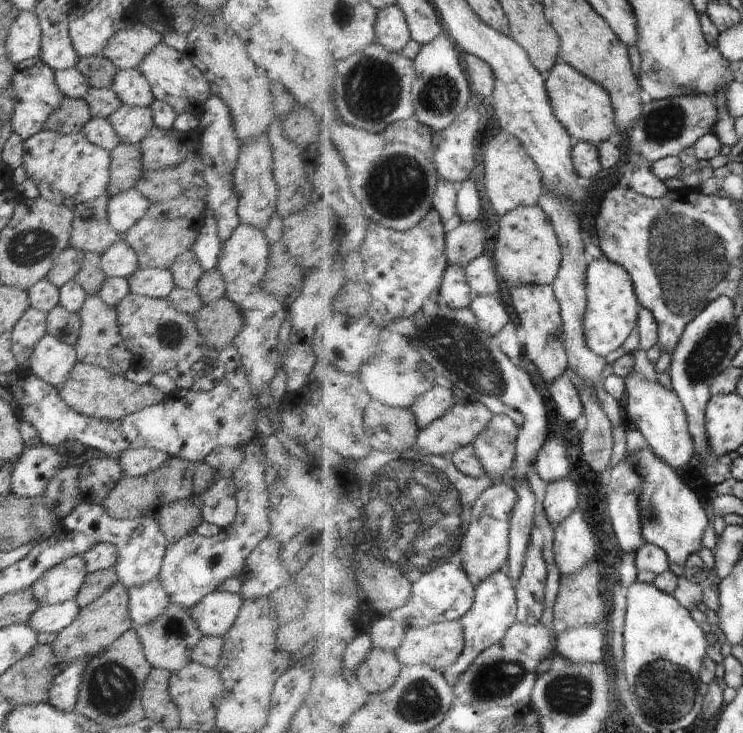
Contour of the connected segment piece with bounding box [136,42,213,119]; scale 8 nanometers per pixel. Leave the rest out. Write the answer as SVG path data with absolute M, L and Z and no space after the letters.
M160 42L142 58L136 70L148 80L153 97L172 106L177 115L188 112L199 119L204 114L204 104L213 94L210 85L185 52Z

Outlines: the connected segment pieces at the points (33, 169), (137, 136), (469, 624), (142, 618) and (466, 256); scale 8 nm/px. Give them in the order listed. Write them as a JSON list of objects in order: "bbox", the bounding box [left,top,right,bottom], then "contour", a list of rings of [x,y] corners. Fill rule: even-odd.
[{"bbox":[22,130,111,209],"contour":[[[42,130],[27,138],[23,147],[22,162],[27,178],[34,182],[39,196],[48,202],[73,209],[107,194],[111,164],[109,152],[88,142],[84,134]]]},{"bbox":[107,105,155,143],"contour":[[[122,105],[107,118],[121,143],[140,143],[155,126],[152,110]]]},{"bbox":[446,572,518,686],"contour":[[[496,572],[490,578],[486,578],[482,584],[477,586],[477,601],[473,609],[470,610],[464,618],[461,618],[466,631],[467,645],[465,652],[458,659],[457,664],[450,668],[446,673],[452,686],[458,685],[460,678],[474,665],[476,658],[485,650],[493,648],[500,642],[504,641],[509,630],[513,628],[518,621],[518,594],[516,582],[509,574],[504,572]]]},{"bbox":[128,580,168,626],"contour":[[[159,580],[146,582],[142,586],[130,586],[128,591],[128,610],[137,626],[146,626],[166,614],[168,610],[168,593]]]},{"bbox":[448,222,486,266],"contour":[[[463,222],[449,232],[448,258],[450,265],[470,266],[486,254],[486,232],[482,222]]]}]

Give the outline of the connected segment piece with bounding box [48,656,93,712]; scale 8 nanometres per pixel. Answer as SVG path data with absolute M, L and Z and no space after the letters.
M93 656L80 658L63 669L54 680L48 694L48 704L60 712L74 712L82 682L82 672Z

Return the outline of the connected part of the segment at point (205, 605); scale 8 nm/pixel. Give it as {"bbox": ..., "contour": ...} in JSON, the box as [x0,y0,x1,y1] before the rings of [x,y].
{"bbox":[188,590,243,637],"contour":[[[212,590],[188,609],[203,636],[223,637],[236,622],[243,598],[240,595]]]}

